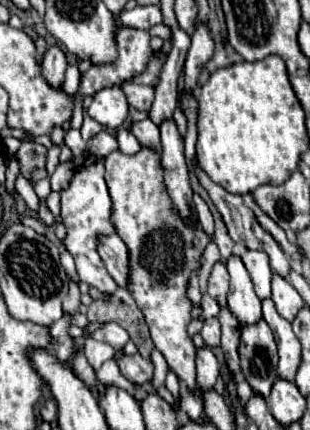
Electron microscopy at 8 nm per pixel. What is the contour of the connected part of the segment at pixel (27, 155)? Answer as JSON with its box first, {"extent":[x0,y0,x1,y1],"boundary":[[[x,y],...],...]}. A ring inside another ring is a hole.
{"extent":[16,142,48,184],"boundary":[[[22,142],[16,156],[18,156],[18,164],[20,164],[20,174],[26,176],[28,182],[34,184],[34,180],[30,176],[34,168],[44,168],[46,166],[46,154],[48,154],[46,146],[42,146],[38,142]]]}

